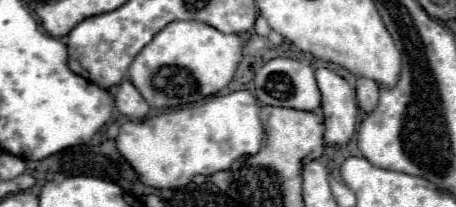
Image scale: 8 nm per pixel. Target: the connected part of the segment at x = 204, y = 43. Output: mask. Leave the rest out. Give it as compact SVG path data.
M172 21L138 53L128 69L128 79L154 109L196 103L224 89L242 61L242 37L222 33L202 21Z

